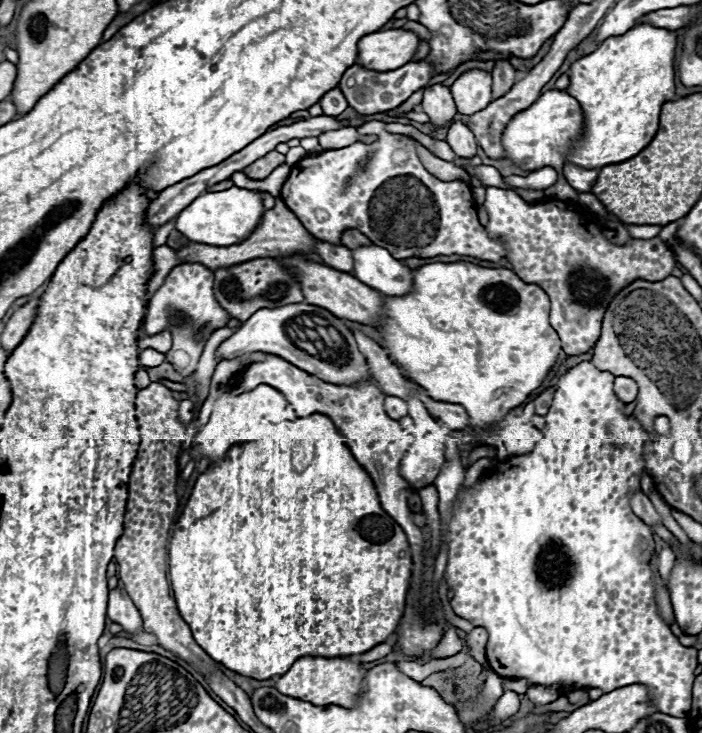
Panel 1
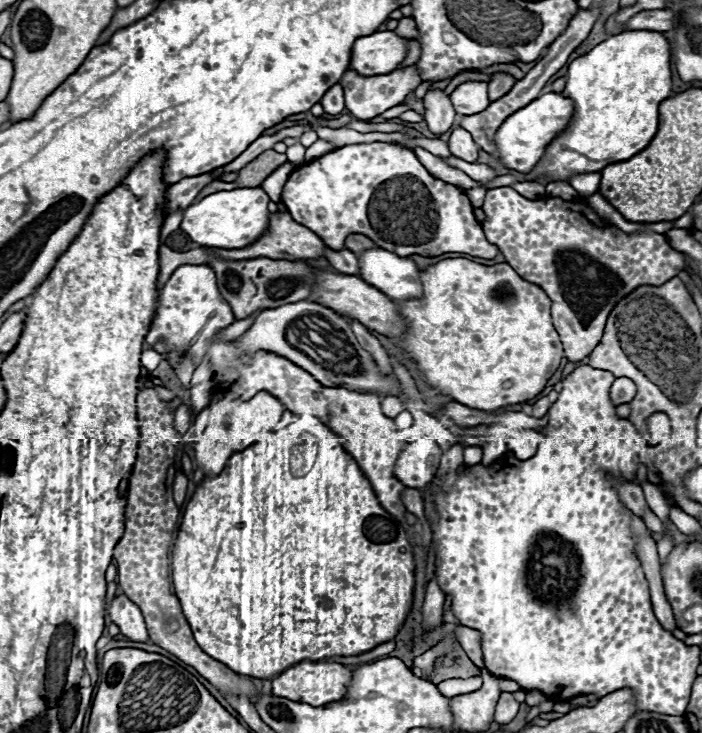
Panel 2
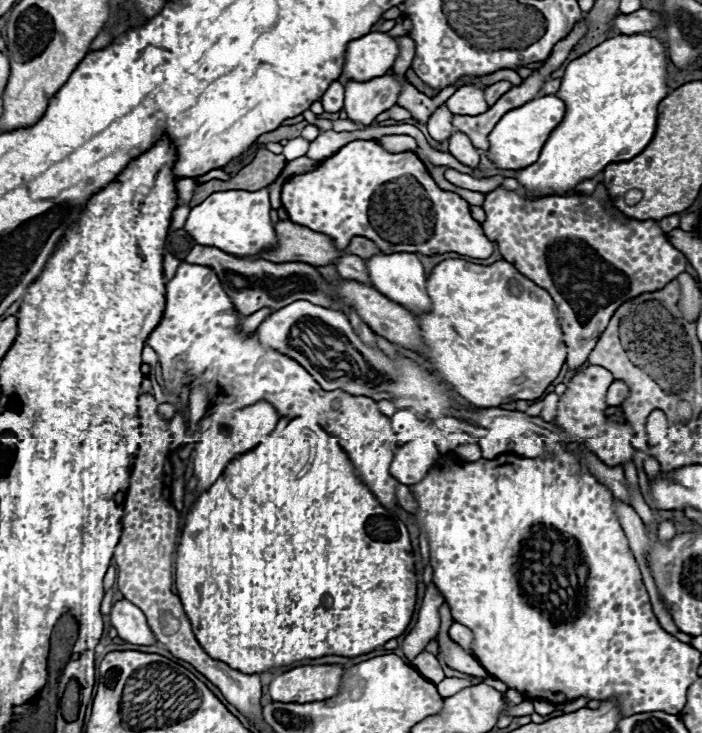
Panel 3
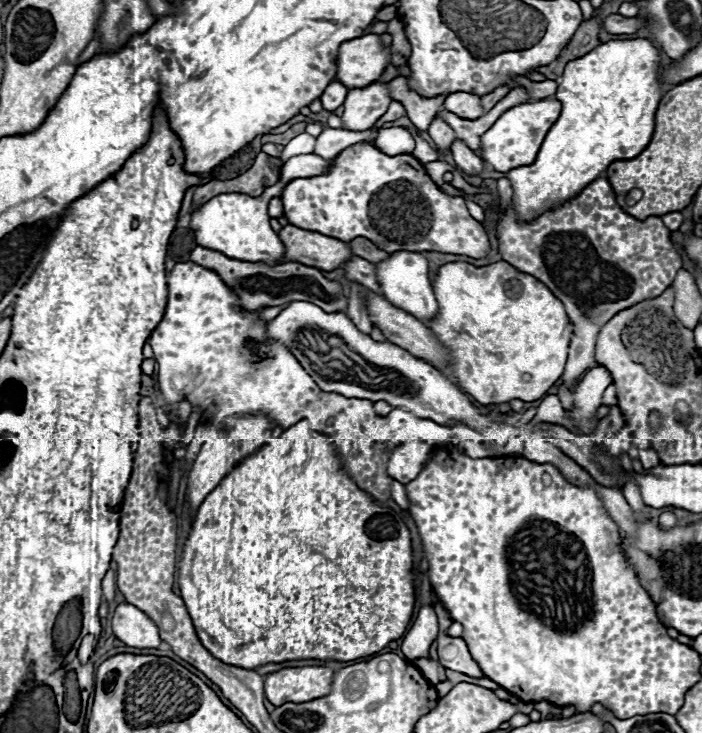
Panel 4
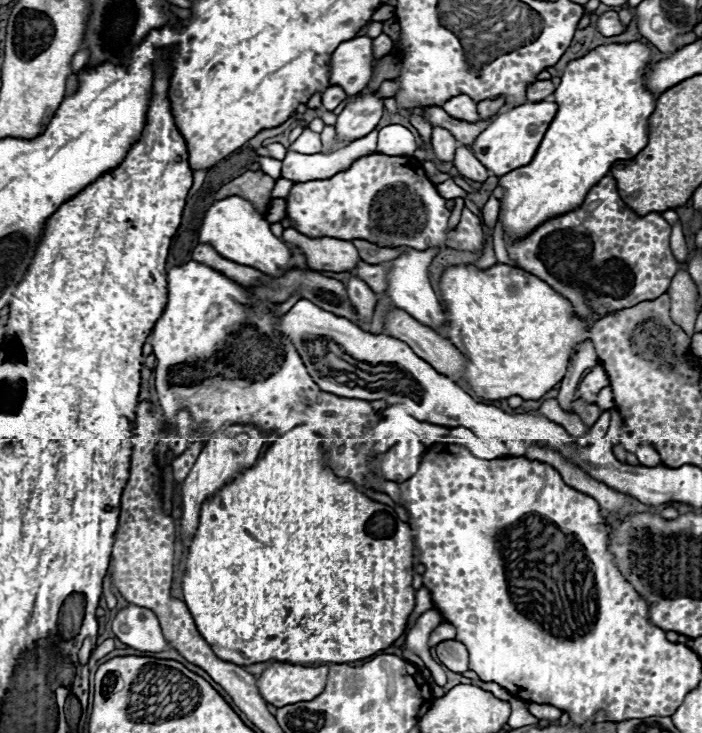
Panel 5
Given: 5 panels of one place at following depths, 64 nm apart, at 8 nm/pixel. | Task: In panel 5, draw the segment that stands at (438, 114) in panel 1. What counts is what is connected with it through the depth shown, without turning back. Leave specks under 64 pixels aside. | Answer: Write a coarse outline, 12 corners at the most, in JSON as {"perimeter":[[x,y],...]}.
{"perimeter":[[444,128],[432,130],[432,150],[440,162],[452,162],[456,140]]}

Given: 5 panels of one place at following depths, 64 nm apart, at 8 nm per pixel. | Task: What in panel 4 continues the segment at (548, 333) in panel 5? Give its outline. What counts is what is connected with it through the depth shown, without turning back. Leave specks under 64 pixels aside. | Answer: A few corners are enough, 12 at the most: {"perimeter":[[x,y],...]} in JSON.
{"perimeter":[[504,260],[448,262],[428,328],[478,404],[534,402],[574,326]]}

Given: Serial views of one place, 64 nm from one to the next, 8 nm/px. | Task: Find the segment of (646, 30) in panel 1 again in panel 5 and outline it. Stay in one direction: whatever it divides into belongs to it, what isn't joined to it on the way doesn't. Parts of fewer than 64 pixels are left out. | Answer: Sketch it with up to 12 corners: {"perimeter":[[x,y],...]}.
{"perimeter":[[650,50],[566,66],[532,162],[504,174],[504,240],[576,210],[648,144]]}

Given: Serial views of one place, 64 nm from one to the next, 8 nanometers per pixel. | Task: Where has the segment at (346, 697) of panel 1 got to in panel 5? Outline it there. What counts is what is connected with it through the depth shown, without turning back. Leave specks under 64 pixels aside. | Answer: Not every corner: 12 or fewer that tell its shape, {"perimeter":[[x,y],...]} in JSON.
{"perimeter":[[268,662],[256,676],[276,706],[316,698],[328,666]]}

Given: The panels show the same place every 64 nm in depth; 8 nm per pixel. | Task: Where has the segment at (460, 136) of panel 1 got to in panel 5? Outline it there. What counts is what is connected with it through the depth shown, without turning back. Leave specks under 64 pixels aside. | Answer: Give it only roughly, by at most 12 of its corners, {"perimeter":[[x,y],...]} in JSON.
{"perimeter":[[466,146],[456,148],[454,166],[462,178],[486,182],[488,170]]}

